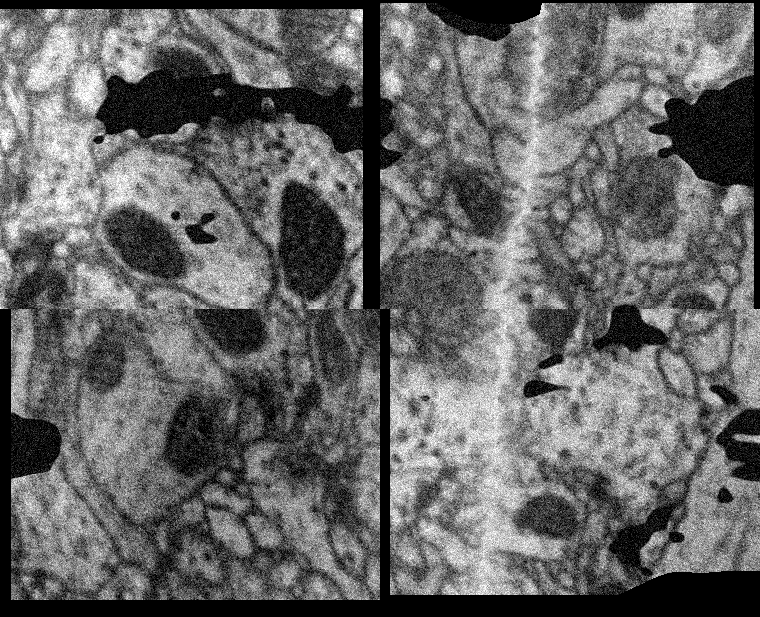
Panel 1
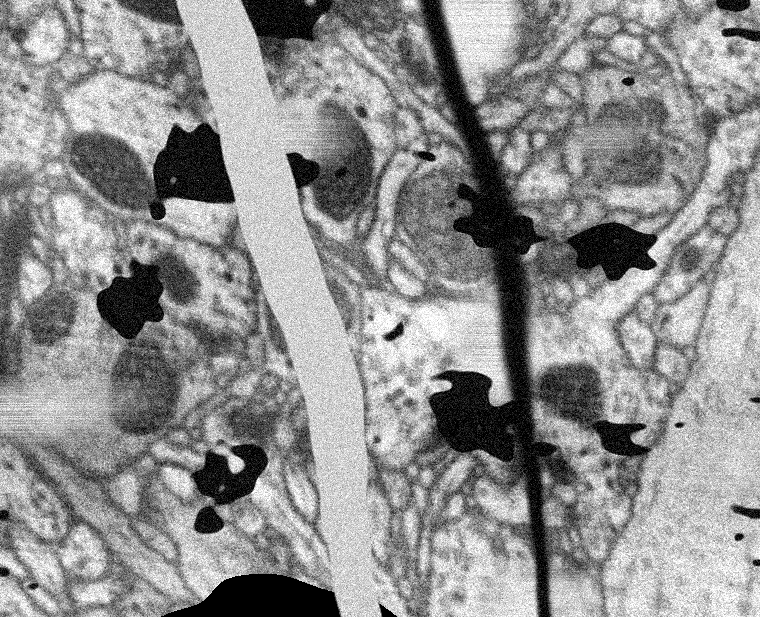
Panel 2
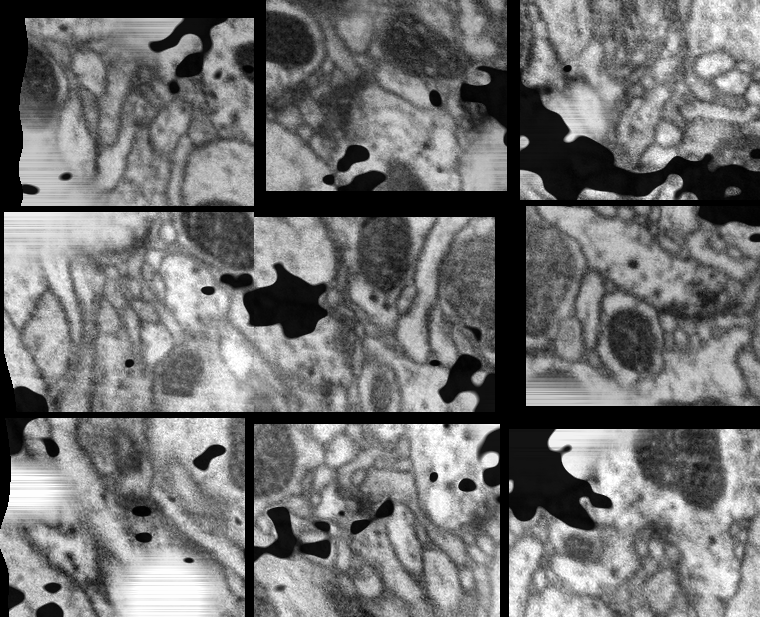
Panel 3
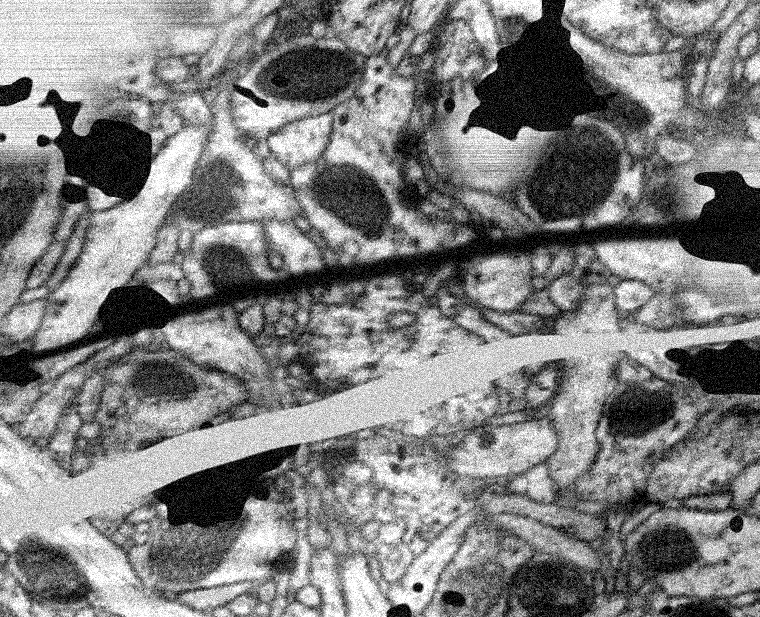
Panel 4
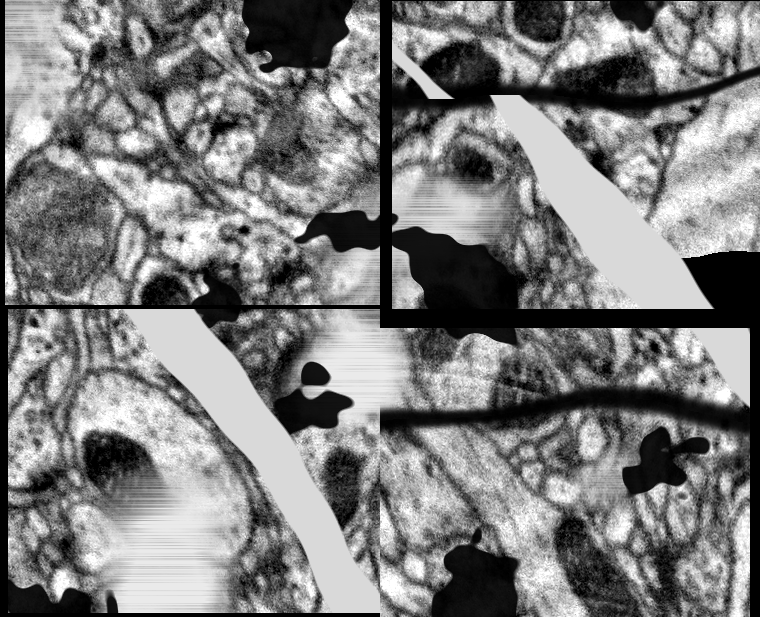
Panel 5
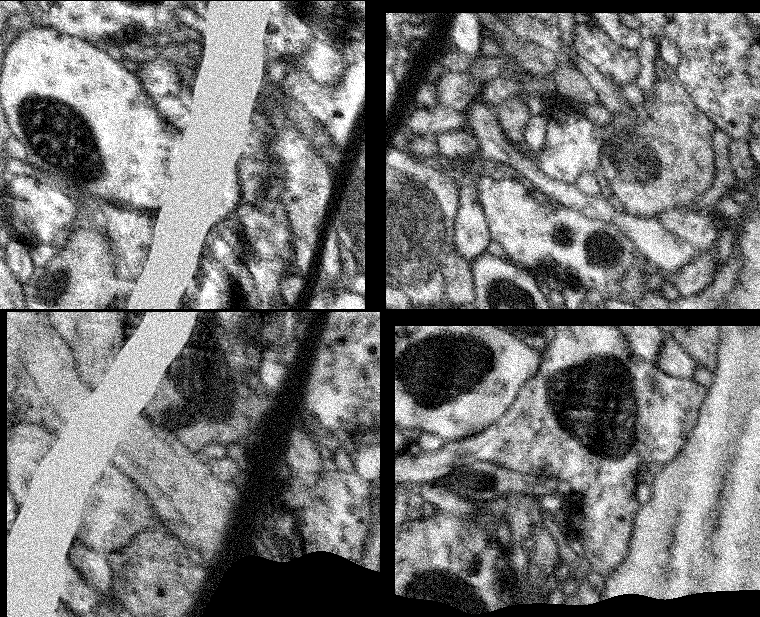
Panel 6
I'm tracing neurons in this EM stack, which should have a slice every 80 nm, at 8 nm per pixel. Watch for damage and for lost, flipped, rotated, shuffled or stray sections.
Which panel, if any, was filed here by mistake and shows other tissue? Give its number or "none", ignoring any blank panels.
4

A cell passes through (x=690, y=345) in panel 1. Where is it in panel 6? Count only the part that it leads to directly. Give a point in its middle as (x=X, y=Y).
(x=699, y=331)

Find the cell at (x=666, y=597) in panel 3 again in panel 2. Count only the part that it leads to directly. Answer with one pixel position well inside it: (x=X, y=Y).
(x=551, y=515)

